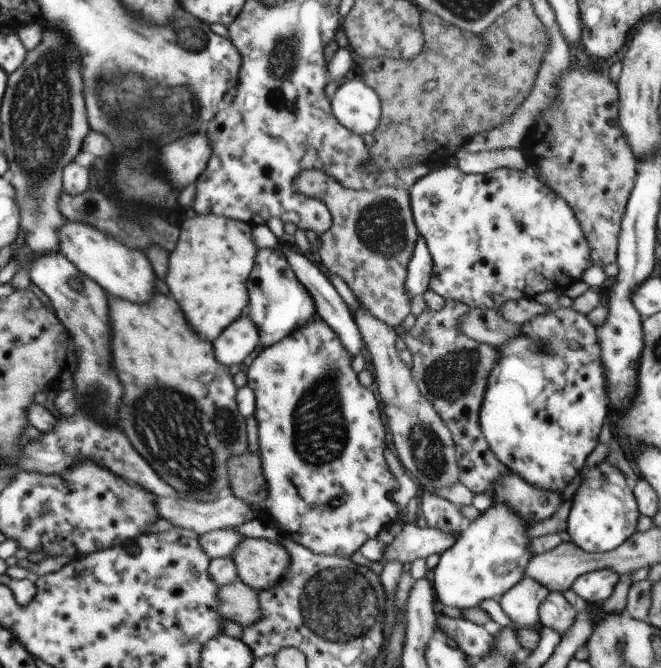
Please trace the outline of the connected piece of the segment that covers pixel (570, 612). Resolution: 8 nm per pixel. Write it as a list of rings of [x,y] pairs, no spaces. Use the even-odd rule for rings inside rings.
[[[550,591],[539,609],[540,624],[556,629],[562,636],[573,626],[577,610],[578,607],[571,606],[562,593]]]

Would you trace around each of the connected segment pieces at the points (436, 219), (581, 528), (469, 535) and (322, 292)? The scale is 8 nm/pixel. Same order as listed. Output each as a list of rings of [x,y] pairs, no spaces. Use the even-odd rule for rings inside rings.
[[[445,164],[443,167],[434,168],[426,176],[420,178],[409,190],[412,217],[418,230],[419,236],[427,245],[433,261],[432,275],[429,281],[429,290],[438,294],[442,299],[449,299],[462,302],[470,309],[486,308],[498,309],[510,300],[535,299],[536,296],[546,291],[564,292],[570,285],[581,281],[583,273],[593,266],[591,253],[585,235],[582,233],[579,221],[576,219],[570,205],[563,197],[556,195],[548,186],[543,183],[528,169],[525,171],[514,171],[508,168],[497,170],[480,175],[464,175],[457,166]]]
[[[607,460],[596,468],[585,469],[580,487],[574,494],[567,534],[570,542],[588,553],[606,553],[615,550],[637,532],[640,516],[633,492],[625,482],[624,474]]]
[[[503,503],[492,504],[488,510],[474,520],[465,532],[460,532],[456,543],[440,555],[440,562],[434,568],[435,599],[440,601],[444,607],[464,611],[478,607],[486,599],[502,597],[511,590],[520,580],[523,580],[525,568],[528,565],[532,553],[527,549],[527,544],[532,542],[525,530],[528,524],[524,523],[510,508]]]
[[[280,243],[281,254],[286,258],[287,264],[293,270],[298,281],[308,290],[308,293],[314,300],[318,318],[320,318],[335,334],[346,350],[346,353],[353,359],[361,354],[364,348],[364,340],[359,332],[358,326],[355,322],[355,316],[346,302],[340,297],[336,288],[331,284],[331,281],[326,278],[320,270],[314,266],[310,259],[302,252],[291,250],[290,245]]]

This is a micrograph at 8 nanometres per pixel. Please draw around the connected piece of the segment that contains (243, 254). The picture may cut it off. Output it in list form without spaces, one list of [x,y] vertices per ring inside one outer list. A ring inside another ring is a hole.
[[[214,214],[196,215],[186,218],[180,228],[180,240],[170,252],[170,266],[164,282],[176,300],[180,300],[180,308],[191,328],[212,344],[218,336],[235,322],[242,314],[242,310],[249,304],[246,284],[255,264],[257,248],[253,242],[252,230],[254,225],[235,219],[228,219]]]

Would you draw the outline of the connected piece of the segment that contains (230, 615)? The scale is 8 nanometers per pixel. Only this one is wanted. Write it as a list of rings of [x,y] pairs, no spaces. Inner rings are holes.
[[[239,579],[218,588],[217,604],[219,617],[242,627],[252,625],[261,616],[257,592]]]

